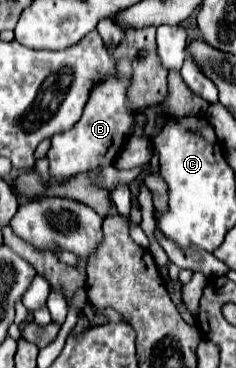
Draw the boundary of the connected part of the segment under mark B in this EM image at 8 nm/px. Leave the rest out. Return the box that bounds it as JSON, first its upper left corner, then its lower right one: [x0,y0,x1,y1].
[48,61,134,183]

